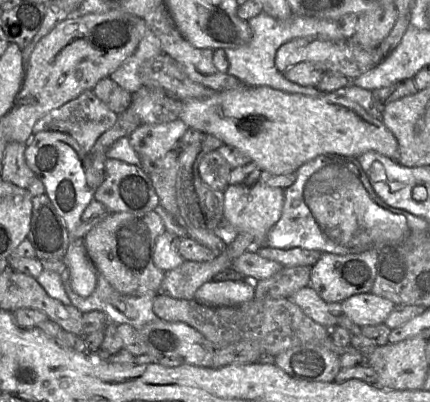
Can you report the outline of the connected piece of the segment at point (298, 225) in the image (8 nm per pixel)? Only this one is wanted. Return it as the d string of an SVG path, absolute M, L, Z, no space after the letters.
M323 154L306 162L297 170L294 183L284 190L282 215L269 231L265 245L346 255L370 248L398 247L394 241L399 230L408 231L410 240L406 218L373 199L371 189L357 157Z

